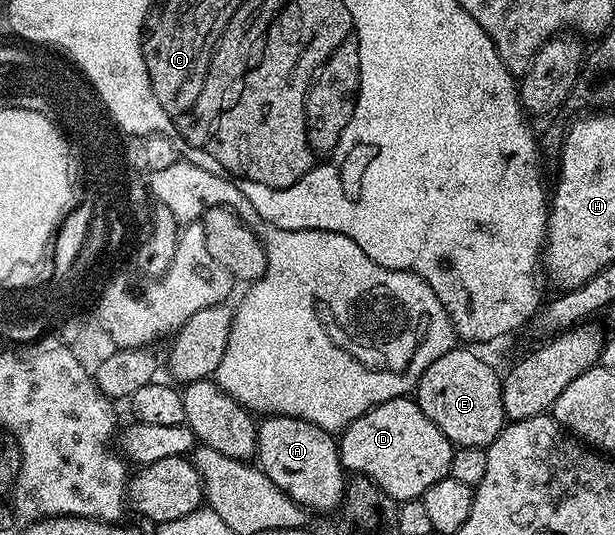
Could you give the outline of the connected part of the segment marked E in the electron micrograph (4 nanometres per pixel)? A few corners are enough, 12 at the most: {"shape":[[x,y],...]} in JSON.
{"shape":[[473,349],[432,360],[418,407],[455,447],[490,446],[502,378]]}

